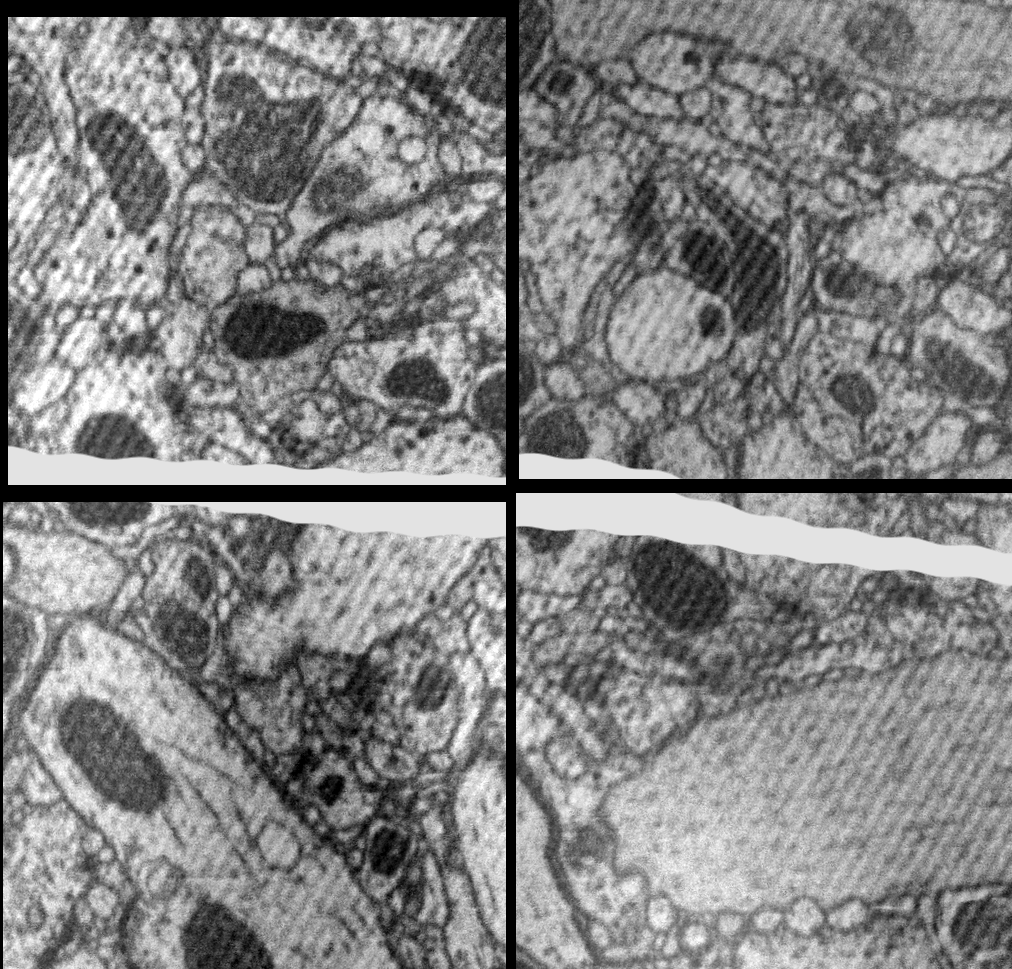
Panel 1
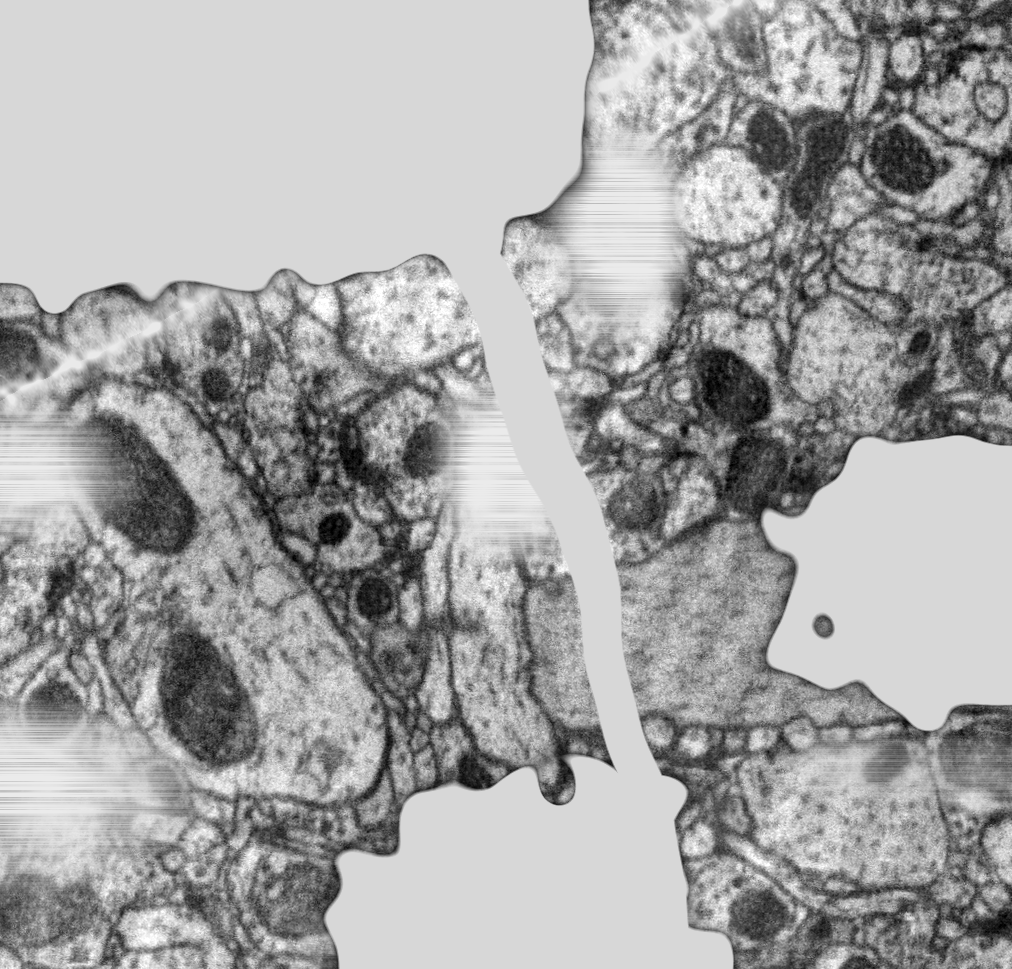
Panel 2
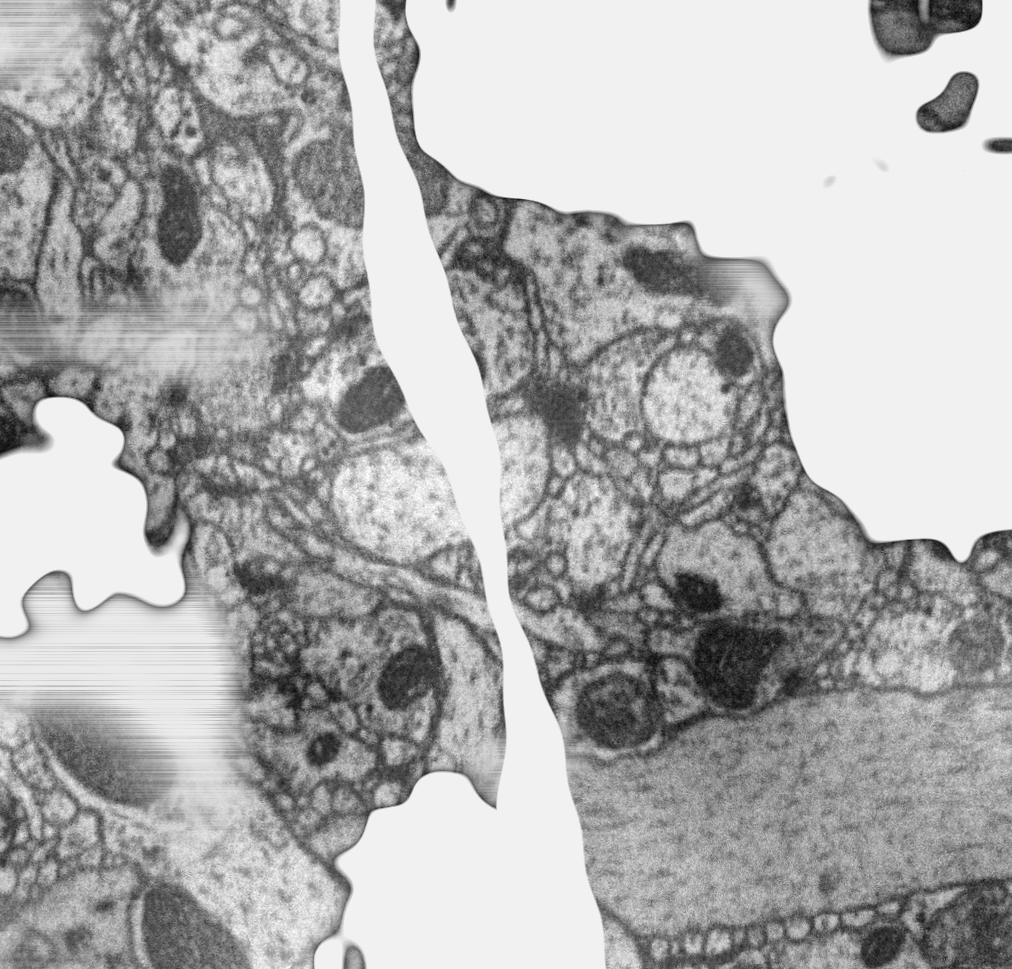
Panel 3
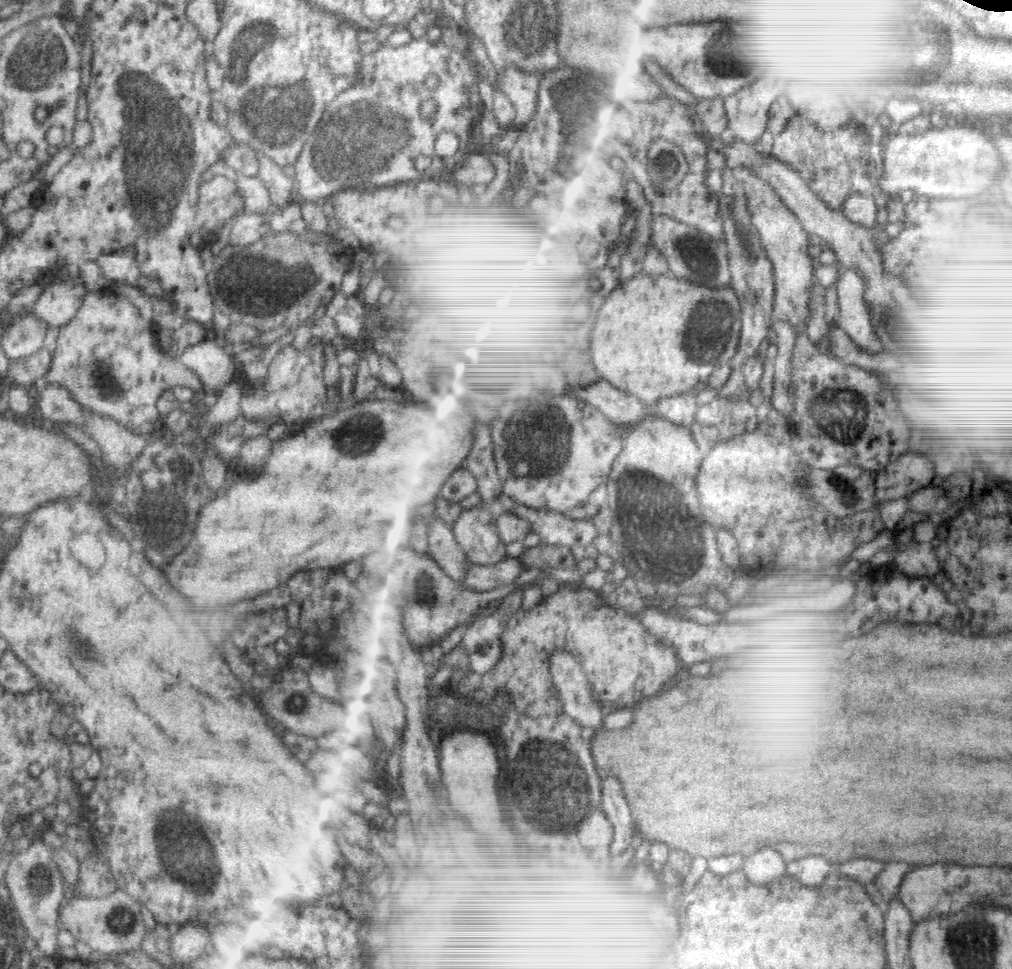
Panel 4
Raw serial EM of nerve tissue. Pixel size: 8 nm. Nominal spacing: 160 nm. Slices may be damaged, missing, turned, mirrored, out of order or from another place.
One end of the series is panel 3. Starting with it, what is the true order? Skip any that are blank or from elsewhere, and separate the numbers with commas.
3, 2, 1, 4

